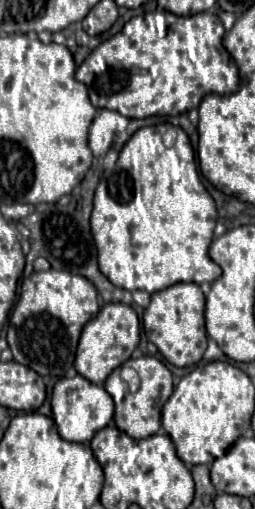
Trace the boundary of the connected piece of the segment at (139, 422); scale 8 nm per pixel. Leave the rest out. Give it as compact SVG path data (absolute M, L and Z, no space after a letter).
M142 356L142 358L130 358L124 366L130 366L138 372L140 376L140 388L136 394L130 392L116 392L116 388L110 388L108 394L114 398L116 404L116 412L114 412L114 422L116 428L126 432L128 436L140 440L140 438L148 438L154 436L160 430L160 412L164 402L170 398L172 394L172 372L158 360L152 356Z

